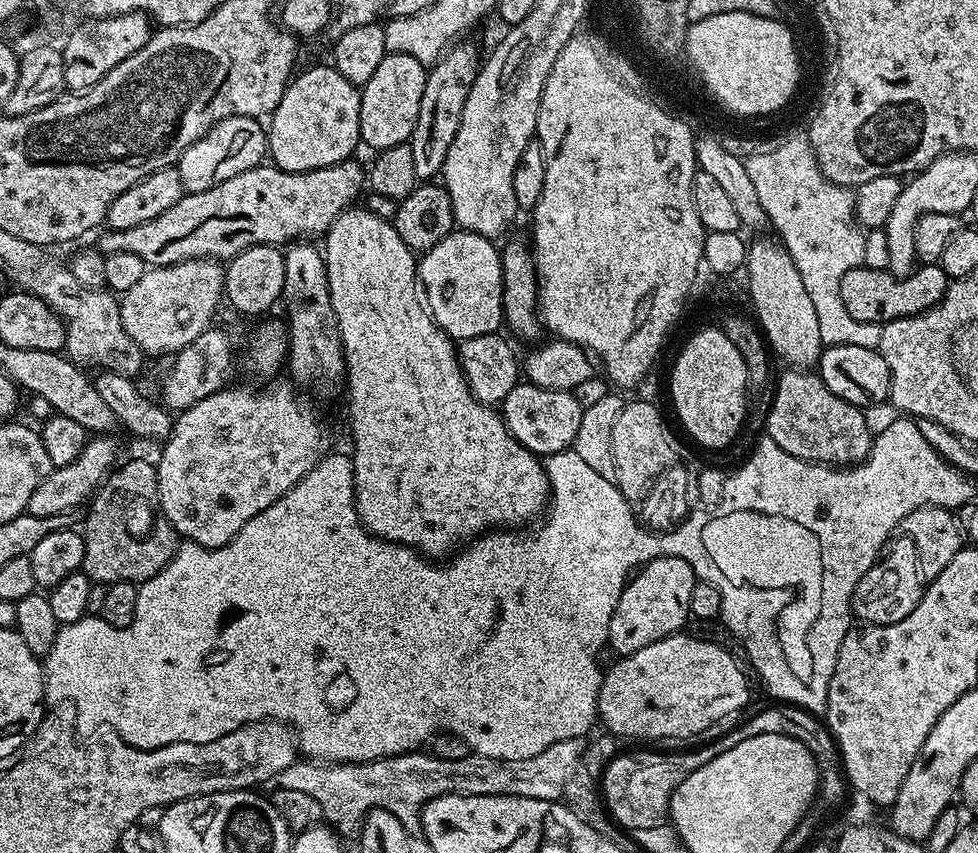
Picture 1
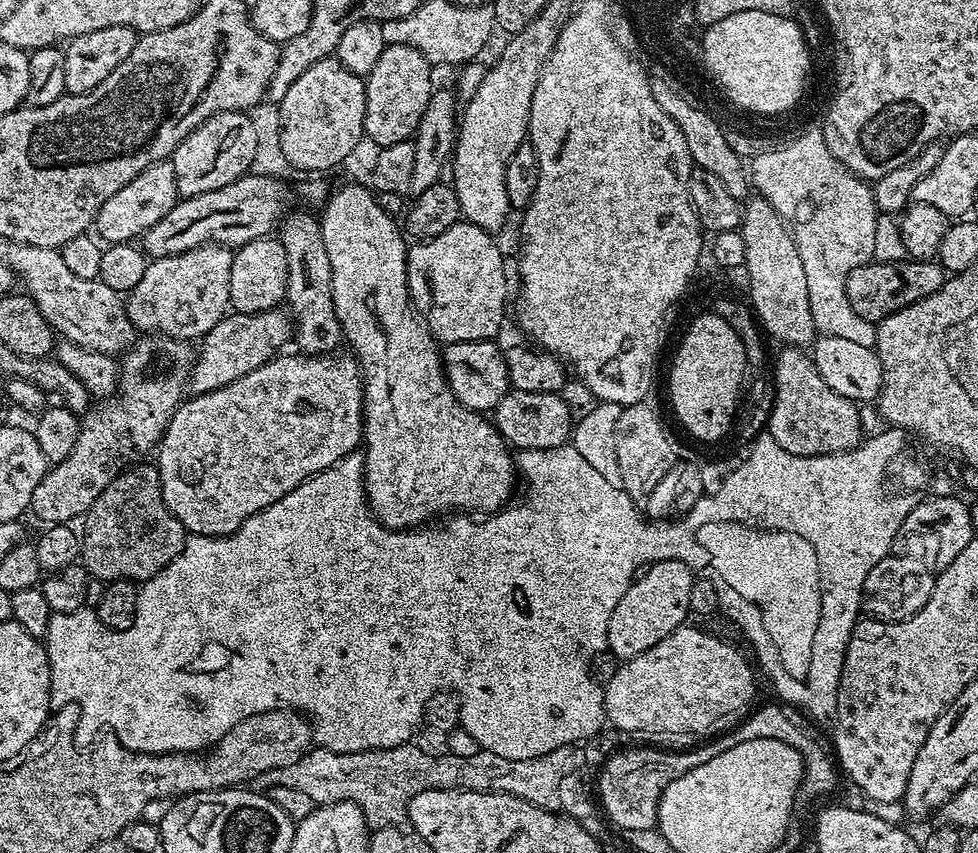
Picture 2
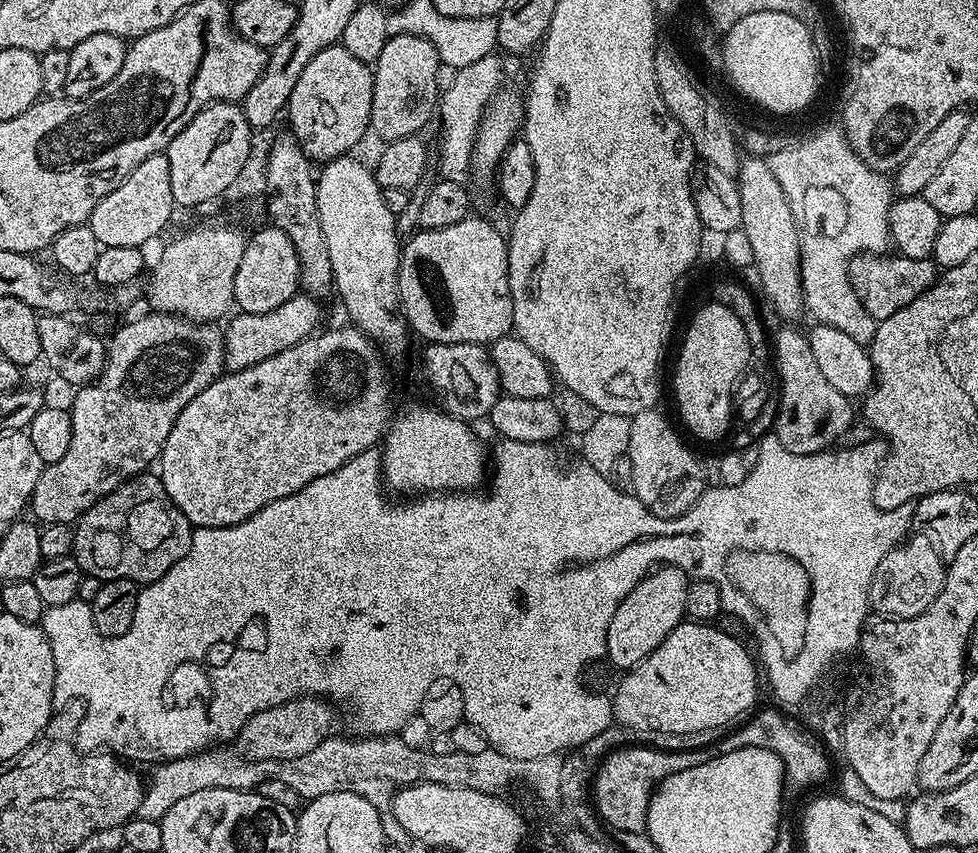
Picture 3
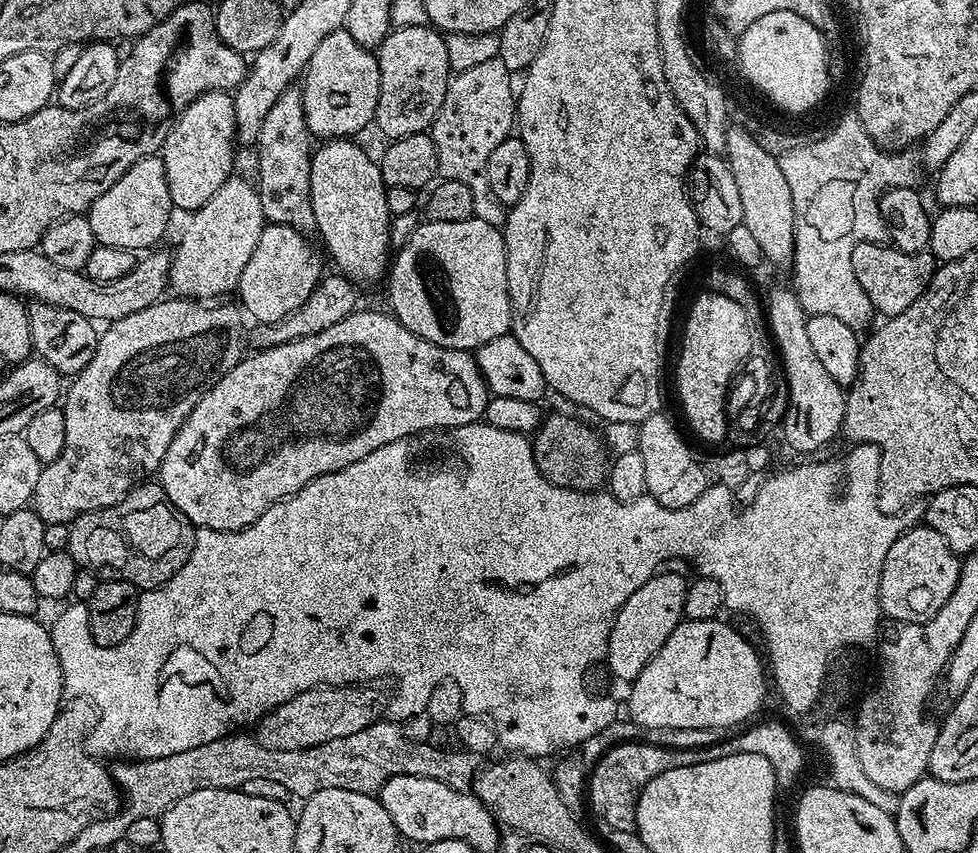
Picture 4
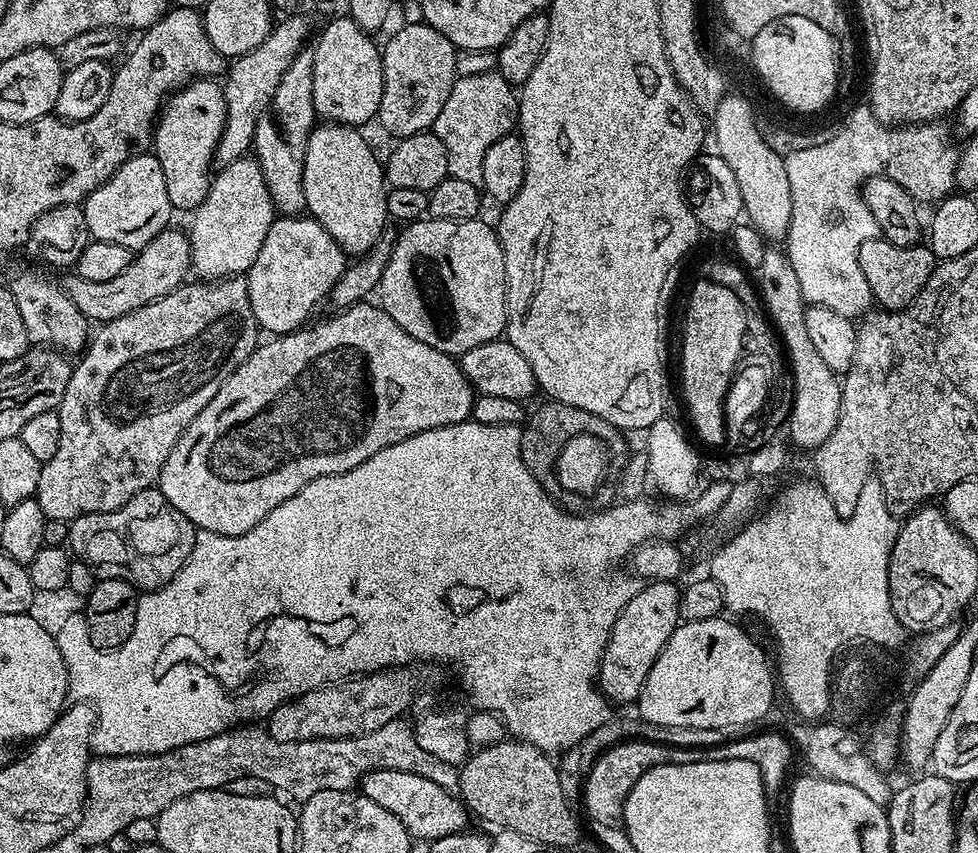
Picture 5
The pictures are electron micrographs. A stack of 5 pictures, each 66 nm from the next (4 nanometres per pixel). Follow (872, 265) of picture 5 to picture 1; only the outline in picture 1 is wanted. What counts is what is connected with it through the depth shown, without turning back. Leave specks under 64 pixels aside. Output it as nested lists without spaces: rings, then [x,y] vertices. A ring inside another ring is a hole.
[[[920,264],[909,276],[899,278],[883,267],[868,267],[851,268],[842,274],[842,306],[846,306],[850,318],[858,318],[863,324],[883,326],[890,320],[922,314],[940,303],[950,283],[939,264]]]

